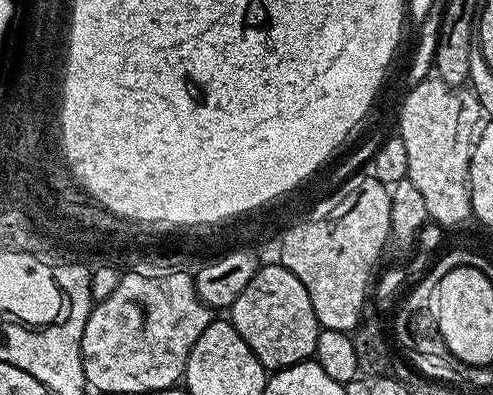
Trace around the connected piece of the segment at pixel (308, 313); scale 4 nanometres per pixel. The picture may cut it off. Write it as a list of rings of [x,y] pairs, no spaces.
[[[259,266],[252,281],[244,285],[244,293],[240,293],[228,308],[228,319],[240,337],[248,341],[248,349],[252,349],[262,366],[271,372],[307,362],[316,349],[320,328],[308,289],[304,289],[304,285],[300,285],[297,277],[284,266]]]

